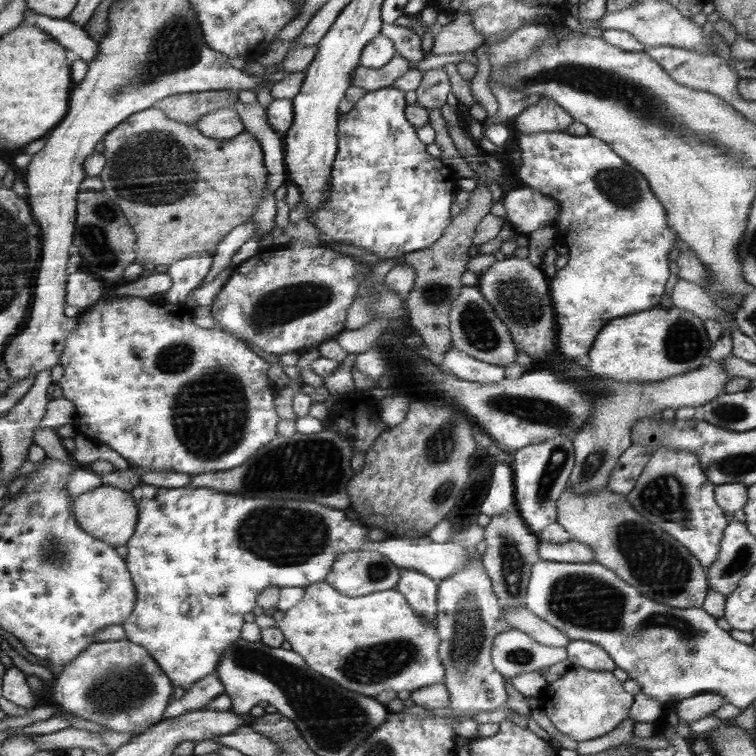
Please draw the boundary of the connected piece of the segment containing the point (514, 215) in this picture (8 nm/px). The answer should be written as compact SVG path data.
M524 186L505 191L502 203L514 231L528 235L550 224L559 211L555 200Z

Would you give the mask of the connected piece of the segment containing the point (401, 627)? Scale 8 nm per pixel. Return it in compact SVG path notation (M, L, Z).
M325 580L308 585L302 600L286 611L277 627L315 671L373 699L383 690L414 692L445 681L437 626L422 619L396 588L351 597Z

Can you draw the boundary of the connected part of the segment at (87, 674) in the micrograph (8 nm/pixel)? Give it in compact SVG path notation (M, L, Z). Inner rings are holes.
M129 639L94 642L70 665L57 672L54 706L66 713L92 720L116 732L138 736L162 722L172 696L173 681L145 647Z

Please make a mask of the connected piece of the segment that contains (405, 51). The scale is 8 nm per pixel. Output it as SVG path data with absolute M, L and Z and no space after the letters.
M383 22L381 27L381 33L393 42L396 52L400 53L402 57L405 57L408 61L415 63L424 59L423 50L426 42L425 40L420 40L419 36L414 31L408 29L407 27L395 25L394 23L386 24Z

